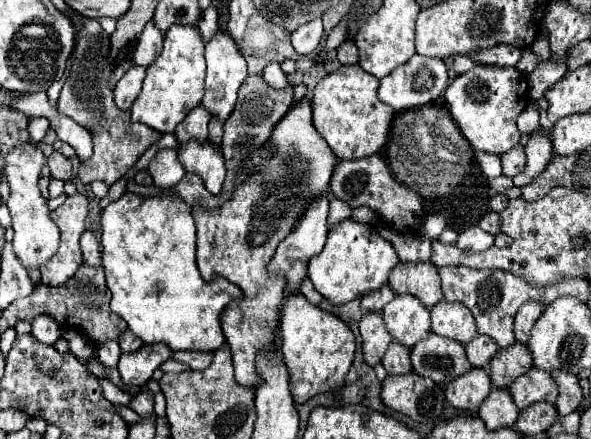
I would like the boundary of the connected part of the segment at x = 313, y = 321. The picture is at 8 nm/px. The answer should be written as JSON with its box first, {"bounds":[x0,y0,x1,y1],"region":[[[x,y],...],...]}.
{"bounds":[280,294,354,404],"region":[[[290,294],[280,316],[282,360],[290,374],[290,392],[296,404],[344,386],[344,378],[354,360],[354,334],[334,314],[310,304],[304,294]]]}

